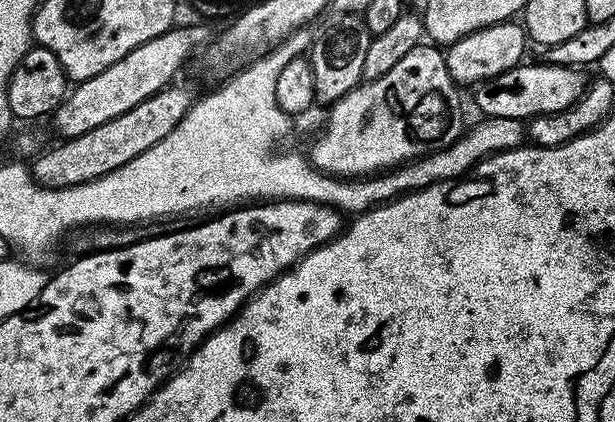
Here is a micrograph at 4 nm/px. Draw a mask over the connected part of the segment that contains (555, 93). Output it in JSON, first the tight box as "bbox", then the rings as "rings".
{"bbox":[474,62,589,122],"rings":[[[524,62],[515,68],[505,70],[505,74],[497,74],[474,85],[475,104],[483,111],[484,117],[517,118],[527,122],[532,116],[548,116],[578,102],[589,83],[588,77],[585,78],[583,75],[578,68]]]}

